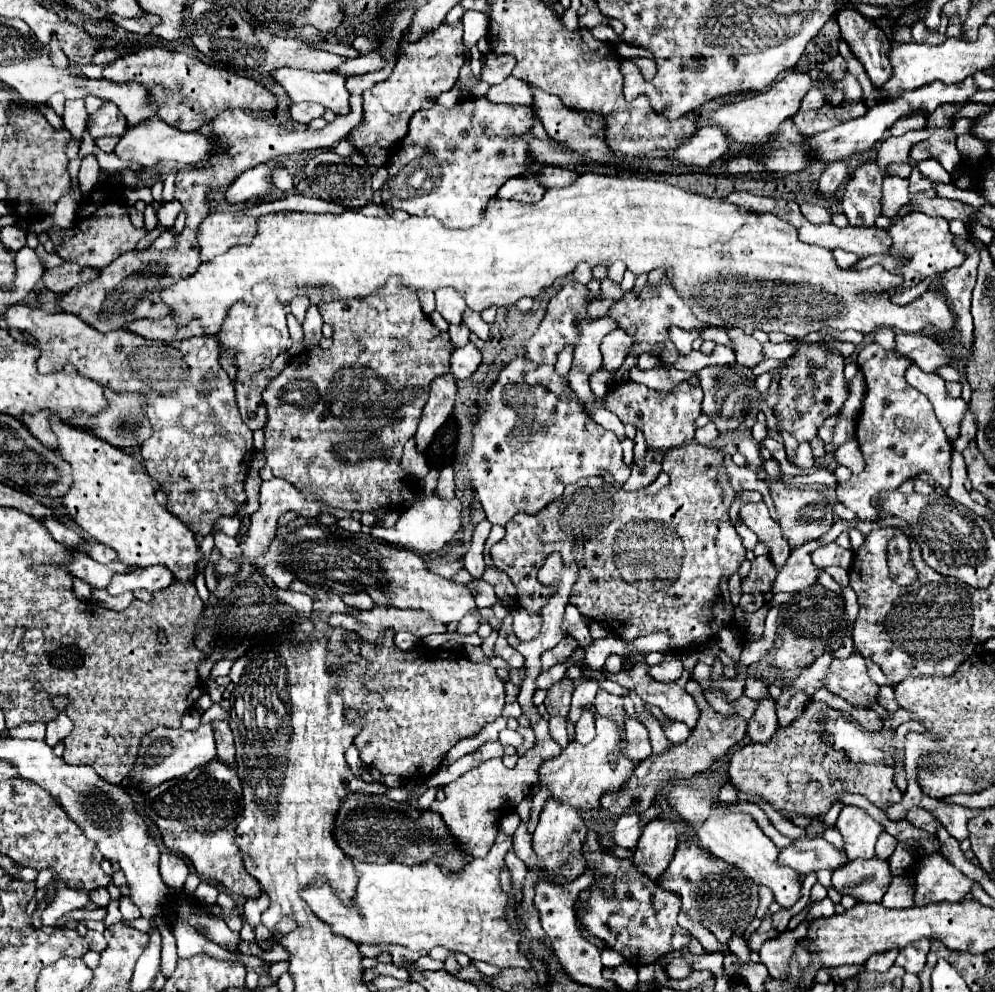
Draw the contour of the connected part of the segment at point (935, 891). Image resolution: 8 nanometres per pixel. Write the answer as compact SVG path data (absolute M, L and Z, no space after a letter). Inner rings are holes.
M940 852L916 856L910 866L910 874L916 882L916 906L926 906L932 902L960 902L976 884L976 880L970 880Z

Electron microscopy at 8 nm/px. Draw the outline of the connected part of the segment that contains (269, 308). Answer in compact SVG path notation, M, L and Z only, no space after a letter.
M258 282L250 294L236 302L224 320L224 326L218 334L220 346L230 348L236 354L236 366L246 372L258 372L268 368L270 362L284 350L290 348L290 332L286 326L286 304L278 300L276 286L272 282Z

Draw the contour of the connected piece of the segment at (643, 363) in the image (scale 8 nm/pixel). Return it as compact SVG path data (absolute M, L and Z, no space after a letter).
M644 352L638 356L638 368L640 370L652 370L656 364L660 364L660 358L650 354L650 352Z

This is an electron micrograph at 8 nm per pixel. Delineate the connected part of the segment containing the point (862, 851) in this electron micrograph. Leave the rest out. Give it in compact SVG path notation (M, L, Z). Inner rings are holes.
M858 806L842 808L836 822L836 830L844 838L848 860L874 858L874 844L878 836L886 832L886 828L880 822L876 822L866 810Z

